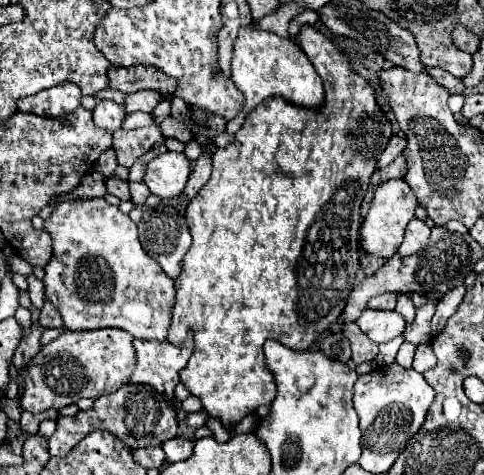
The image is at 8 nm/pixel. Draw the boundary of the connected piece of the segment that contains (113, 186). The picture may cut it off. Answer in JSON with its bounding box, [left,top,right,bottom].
[106,177,130,201]

